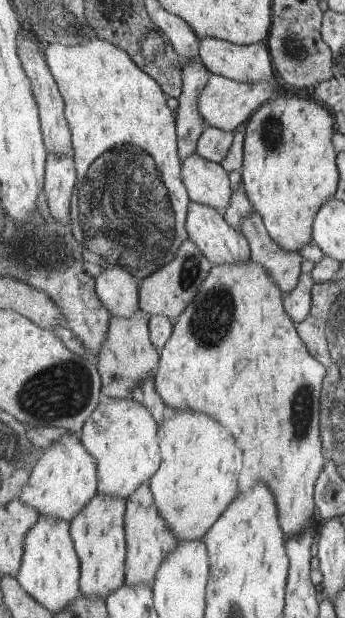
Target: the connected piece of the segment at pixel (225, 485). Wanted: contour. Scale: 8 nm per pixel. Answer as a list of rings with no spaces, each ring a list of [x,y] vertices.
[[[169,409],[165,419],[159,424],[157,433],[161,444],[161,465],[150,480],[157,507],[178,540],[204,540],[208,530],[216,524],[216,520],[238,494],[238,476],[244,458],[242,450],[238,450],[234,436],[228,432],[228,428],[224,428],[224,424],[208,414],[192,410],[176,412]]]

